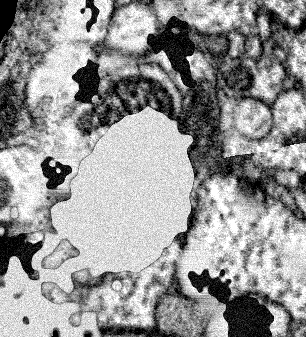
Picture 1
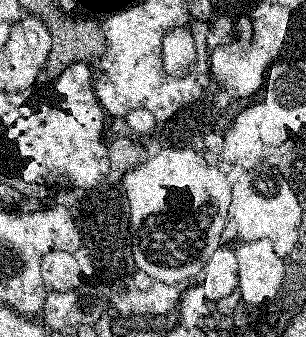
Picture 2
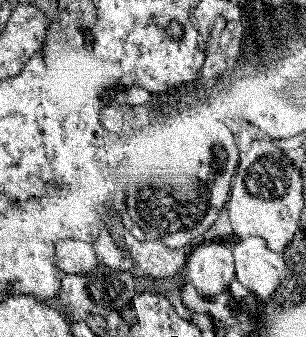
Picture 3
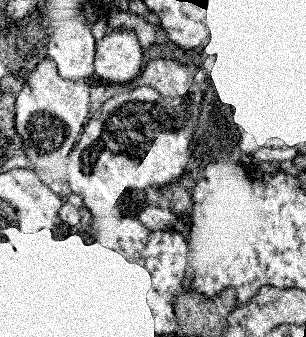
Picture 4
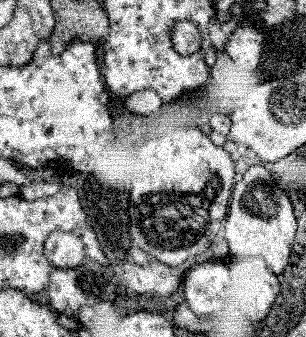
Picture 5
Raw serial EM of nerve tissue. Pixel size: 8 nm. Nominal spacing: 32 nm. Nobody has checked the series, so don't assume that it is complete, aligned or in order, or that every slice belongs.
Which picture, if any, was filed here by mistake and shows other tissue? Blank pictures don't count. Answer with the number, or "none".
none

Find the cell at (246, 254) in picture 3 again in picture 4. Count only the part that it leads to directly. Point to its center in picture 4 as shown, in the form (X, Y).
(71, 46)

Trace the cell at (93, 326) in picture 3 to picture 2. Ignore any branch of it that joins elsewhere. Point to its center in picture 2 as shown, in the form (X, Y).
(86, 334)

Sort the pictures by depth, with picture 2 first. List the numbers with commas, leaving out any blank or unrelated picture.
2, 1, 5, 4, 3

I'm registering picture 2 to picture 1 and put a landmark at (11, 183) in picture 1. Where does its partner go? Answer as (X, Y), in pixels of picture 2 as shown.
(276, 104)

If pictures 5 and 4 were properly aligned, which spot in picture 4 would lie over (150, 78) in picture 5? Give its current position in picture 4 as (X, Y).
(145, 241)

